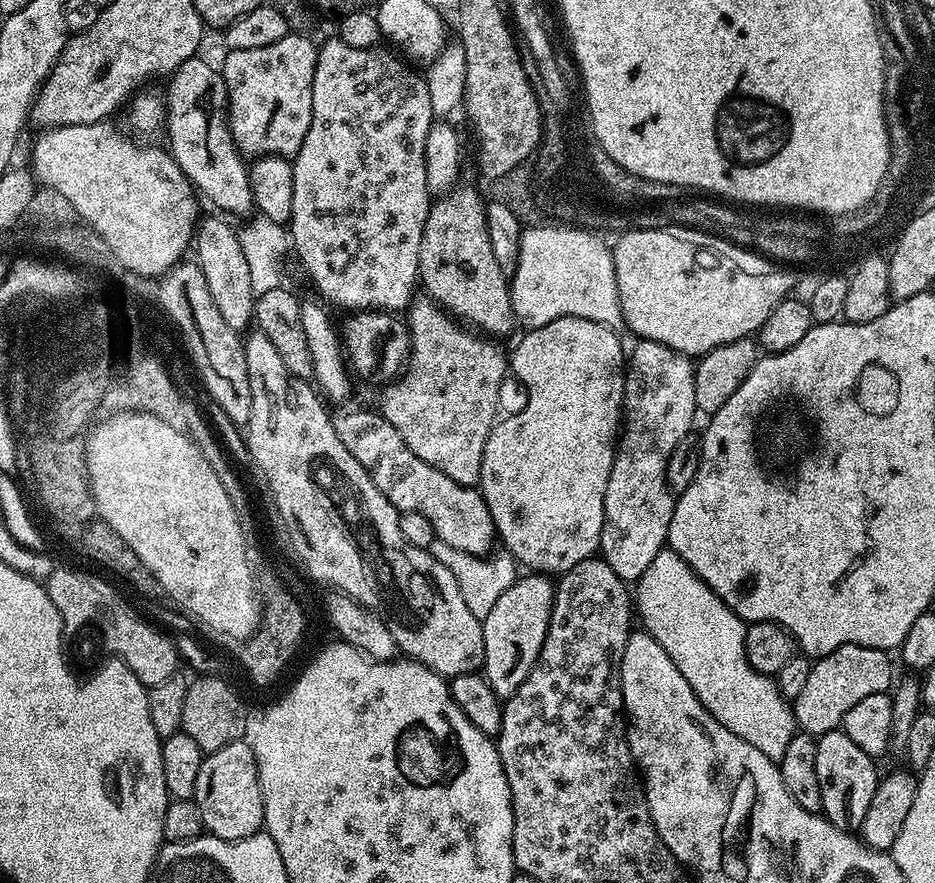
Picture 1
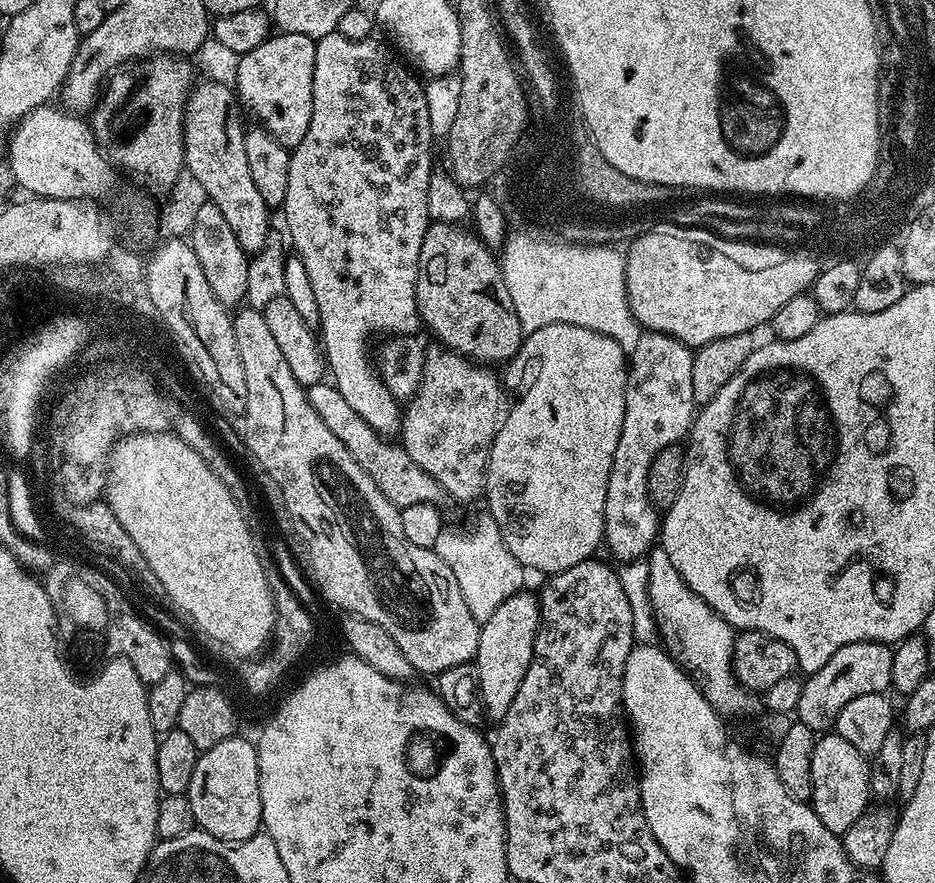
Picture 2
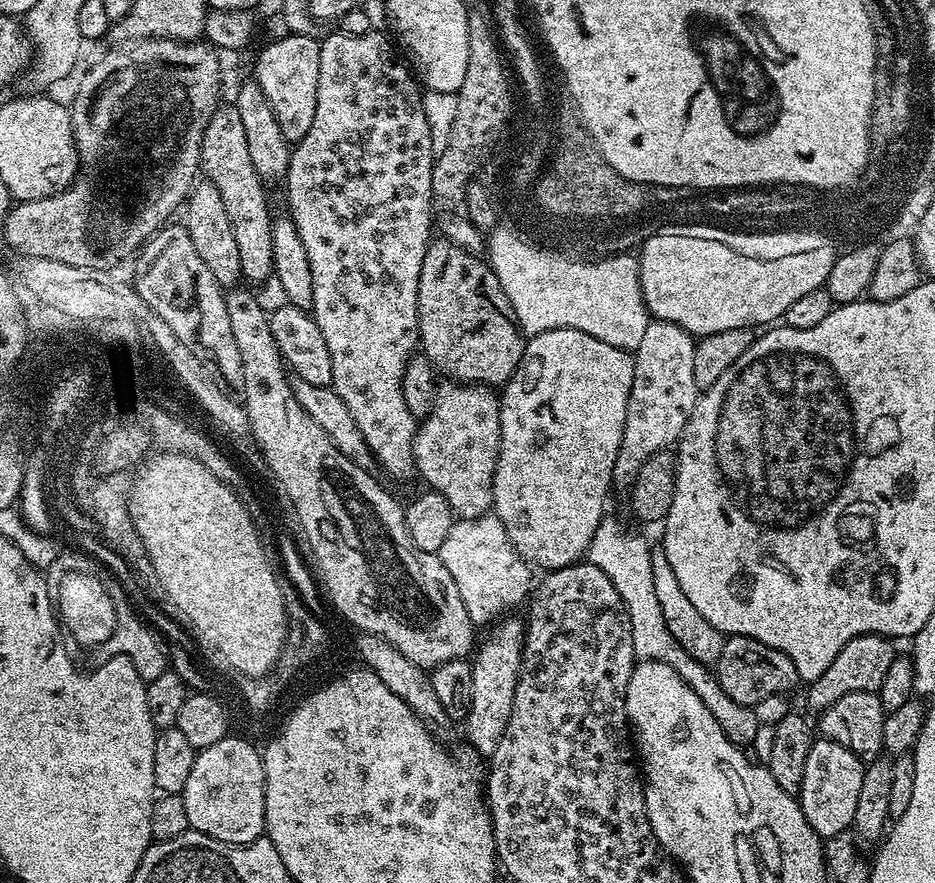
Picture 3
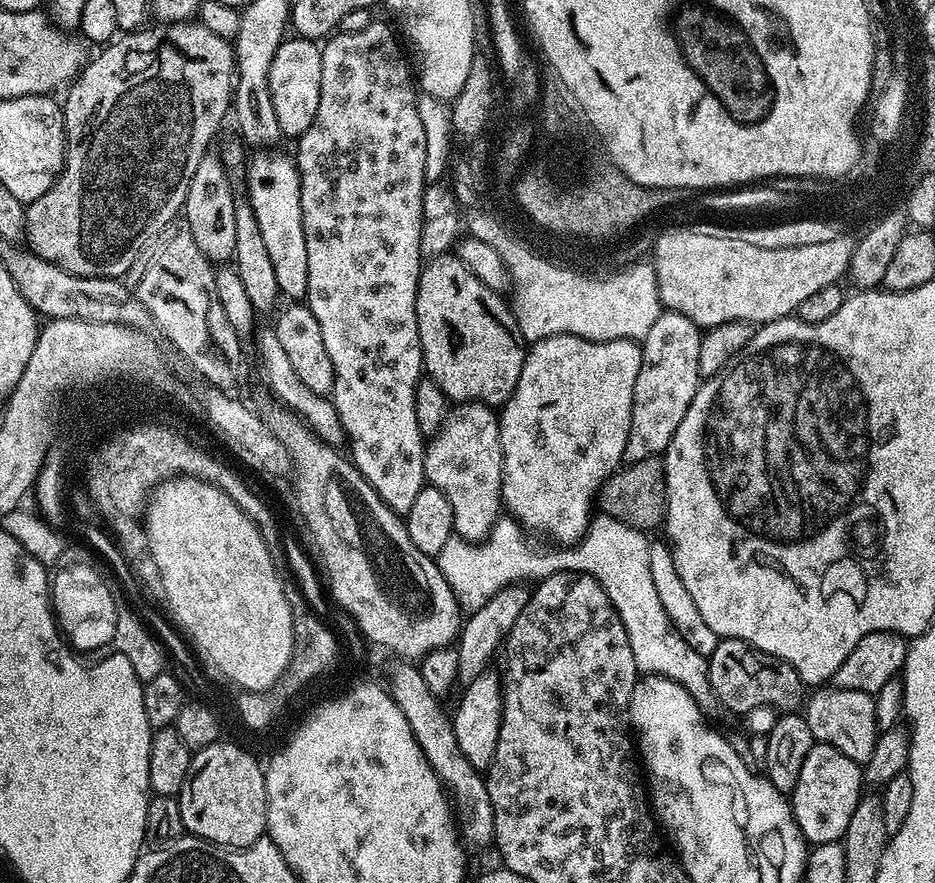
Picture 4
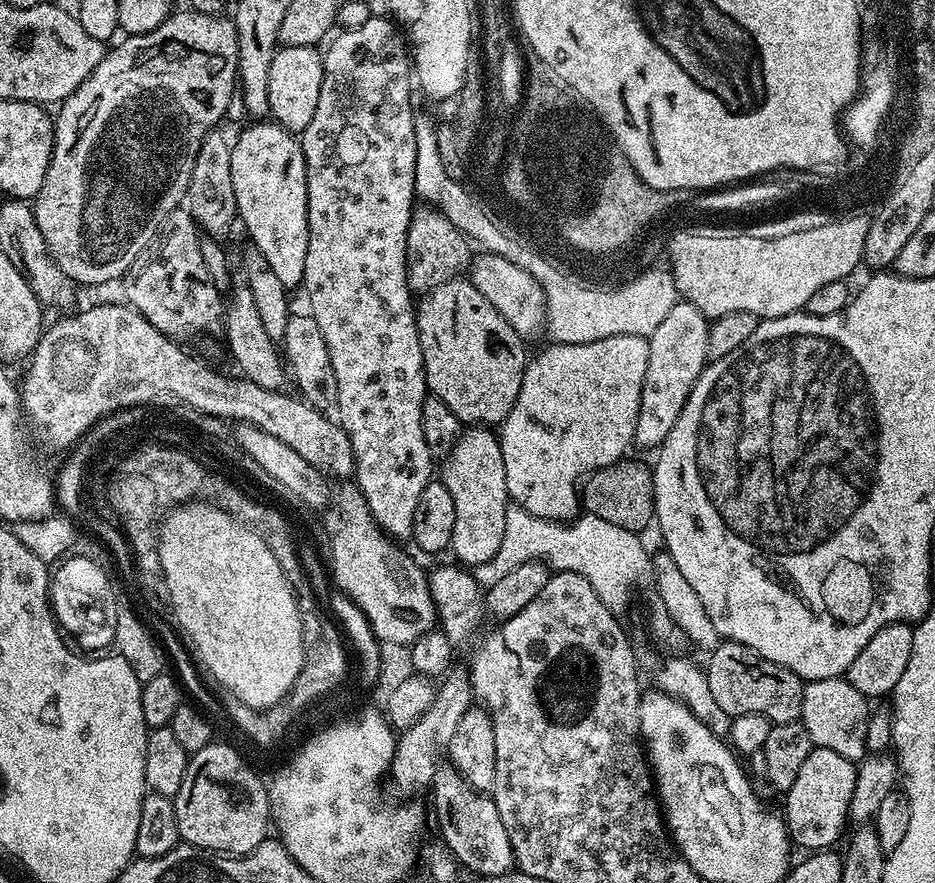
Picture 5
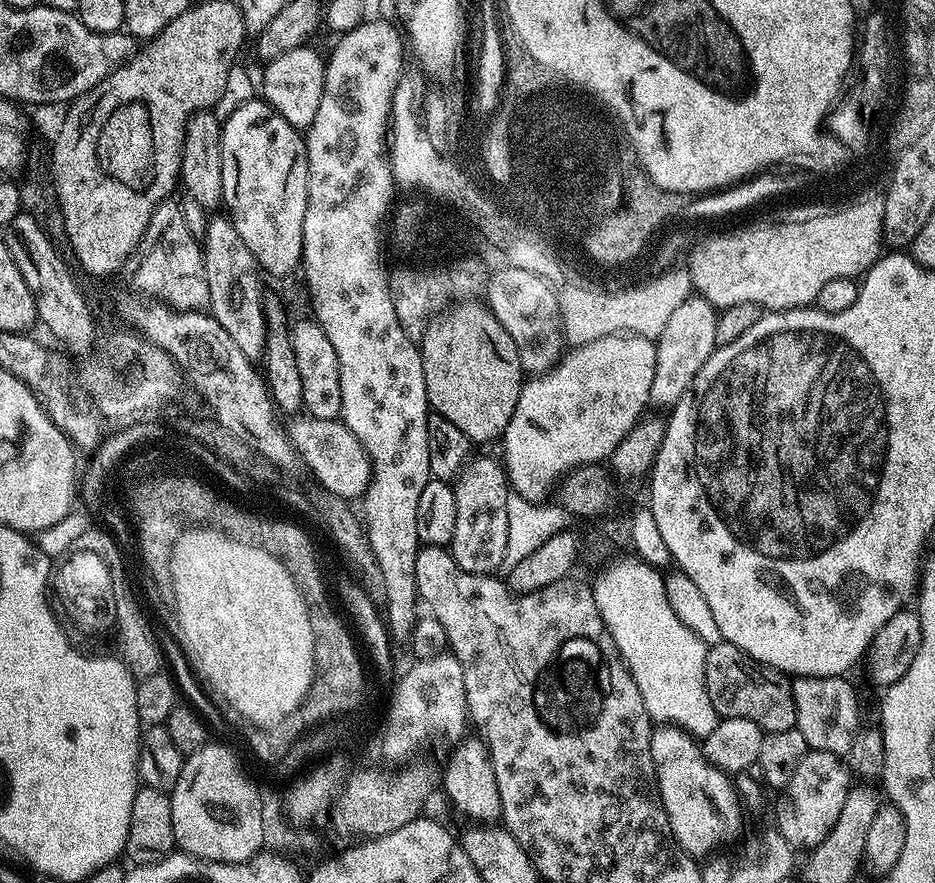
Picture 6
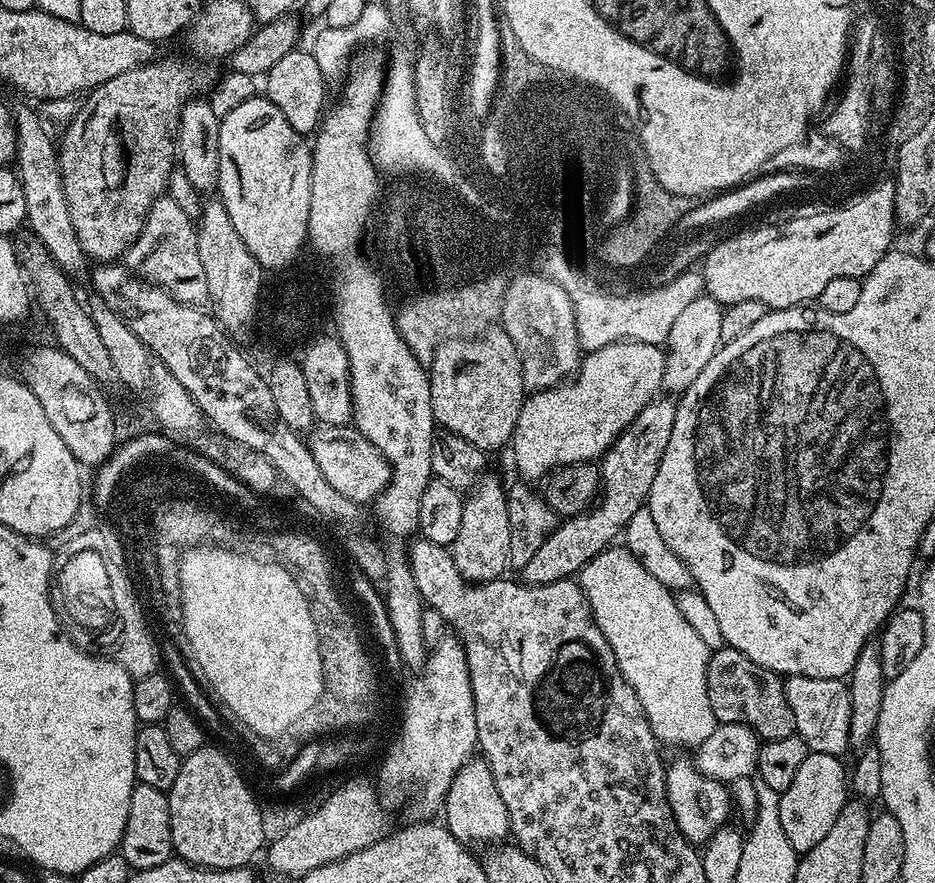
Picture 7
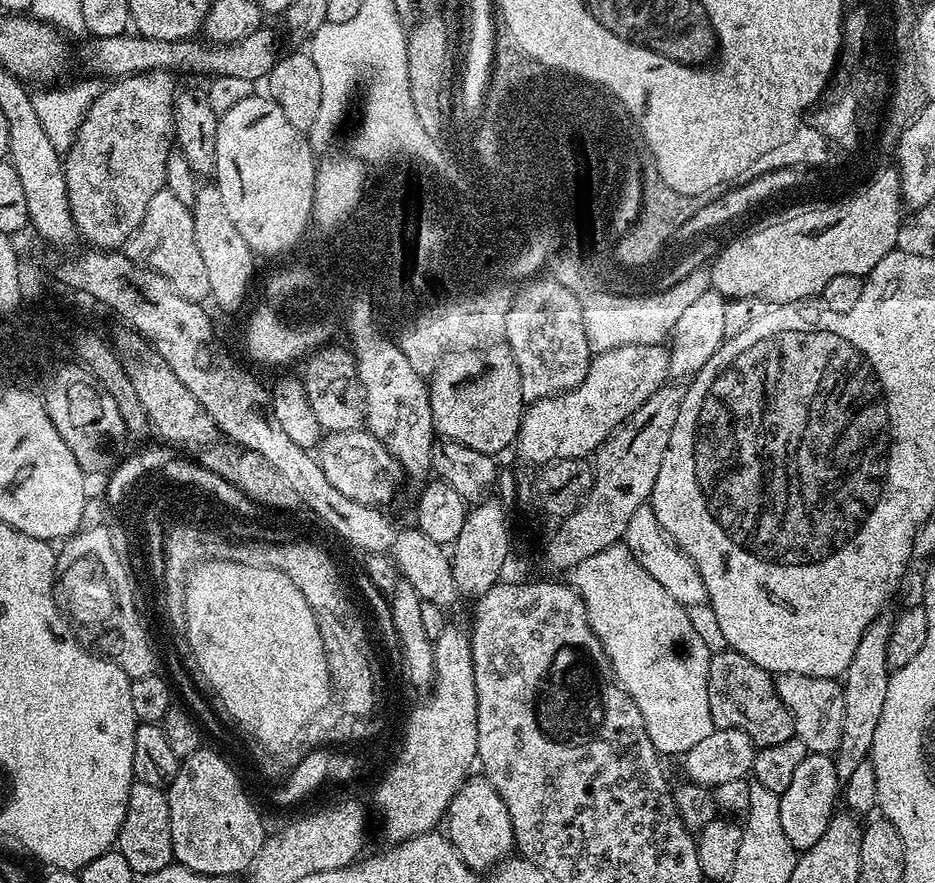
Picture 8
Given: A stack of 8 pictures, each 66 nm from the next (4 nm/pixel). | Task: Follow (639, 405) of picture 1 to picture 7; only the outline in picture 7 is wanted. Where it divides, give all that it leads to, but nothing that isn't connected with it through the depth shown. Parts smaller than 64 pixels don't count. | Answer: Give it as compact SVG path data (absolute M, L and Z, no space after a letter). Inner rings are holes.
M702 294L694 298L694 302L683 308L682 314L670 326L670 334L666 341L664 353L664 369L660 387L668 394L682 394L706 370L706 362L714 358L714 354L720 348L720 335L722 334L722 314L724 308L714 297ZM668 391L668 392L667 392ZM676 392L676 393L672 393Z

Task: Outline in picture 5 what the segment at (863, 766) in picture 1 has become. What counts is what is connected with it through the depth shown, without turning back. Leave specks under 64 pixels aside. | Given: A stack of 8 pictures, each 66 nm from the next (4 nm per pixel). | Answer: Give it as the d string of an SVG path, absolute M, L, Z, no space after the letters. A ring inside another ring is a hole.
M813 747L806 762L798 770L798 778L794 778L794 786L783 793L784 808L782 815L788 828L788 839L797 849L828 850L844 832L844 826L850 822L850 797L854 794L854 778L856 764L842 758L842 754L834 754L834 750Z

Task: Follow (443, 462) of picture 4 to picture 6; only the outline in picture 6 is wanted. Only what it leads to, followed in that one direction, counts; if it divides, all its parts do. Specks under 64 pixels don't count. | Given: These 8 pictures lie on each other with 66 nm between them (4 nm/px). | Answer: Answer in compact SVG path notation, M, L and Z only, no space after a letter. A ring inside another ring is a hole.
M488 456L469 459L461 468L454 481L454 502L458 502L458 519L454 525L454 538L450 551L454 562L467 572L474 574L492 574L505 567L504 555L506 554L506 534L510 530L510 522L506 522L506 498L510 491L508 473L504 471L503 463L499 459L491 460Z

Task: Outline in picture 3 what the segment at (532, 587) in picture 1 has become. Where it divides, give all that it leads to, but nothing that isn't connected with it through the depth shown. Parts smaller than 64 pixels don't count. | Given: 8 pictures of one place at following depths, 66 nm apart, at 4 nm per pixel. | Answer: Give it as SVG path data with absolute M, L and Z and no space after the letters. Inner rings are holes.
M516 614L505 615L499 621L501 624L485 638L484 645L475 649L472 660L470 702L462 728L469 746L477 752L477 757L490 758L494 754L502 734L506 734L506 726L514 706L514 690L520 677L520 663L524 653L525 621L512 615Z

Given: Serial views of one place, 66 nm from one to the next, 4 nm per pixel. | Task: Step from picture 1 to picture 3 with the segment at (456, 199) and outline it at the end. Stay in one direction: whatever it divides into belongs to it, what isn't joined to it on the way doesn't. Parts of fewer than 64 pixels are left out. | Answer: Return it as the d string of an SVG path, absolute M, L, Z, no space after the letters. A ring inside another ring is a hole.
M447 238L433 239L426 258L422 258L422 274L418 274L418 322L423 355L437 373L444 375L445 372L449 381L503 386L514 370L518 370L518 362L522 362L526 337L514 315L513 301L506 298L498 278L481 257L470 255Z

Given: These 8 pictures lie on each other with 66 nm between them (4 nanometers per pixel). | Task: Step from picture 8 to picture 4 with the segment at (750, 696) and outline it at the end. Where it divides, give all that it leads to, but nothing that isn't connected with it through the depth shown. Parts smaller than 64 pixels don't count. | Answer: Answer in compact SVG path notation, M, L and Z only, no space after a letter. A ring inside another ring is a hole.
M720 638L707 659L710 686L720 700L721 709L746 714L758 706L768 706L775 708L777 713L792 714L805 703L806 685L794 666L738 638Z

